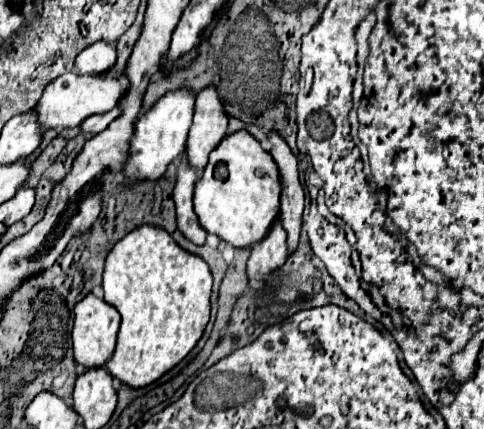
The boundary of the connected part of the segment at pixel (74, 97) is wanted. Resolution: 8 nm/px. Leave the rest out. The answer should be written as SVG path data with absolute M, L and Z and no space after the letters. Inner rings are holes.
M62 74L48 88L44 88L44 96L40 98L40 104L36 104L36 114L38 114L38 124L42 130L50 128L74 128L80 124L82 132L88 134L98 134L108 128L108 124L120 116L120 108L114 108L118 100L124 96L128 90L128 80L124 78L106 78L106 76L78 76L78 74ZM104 112L104 114L102 114ZM92 114L92 116L90 116Z

